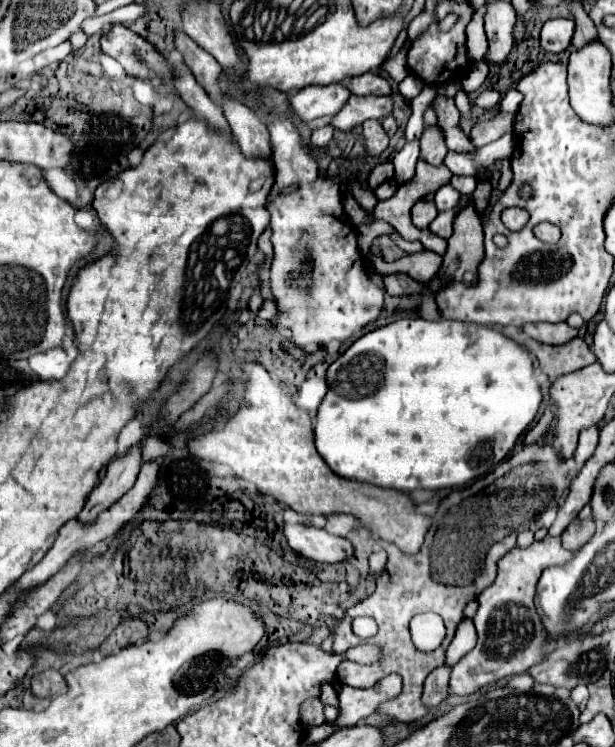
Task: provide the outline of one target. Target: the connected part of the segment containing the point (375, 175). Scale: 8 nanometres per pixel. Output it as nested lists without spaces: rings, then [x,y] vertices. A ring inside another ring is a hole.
[[[382,162],[382,164],[378,164],[372,172],[370,172],[370,176],[368,176],[368,186],[372,188],[372,190],[376,190],[384,180],[388,180],[388,178],[394,178],[394,168],[392,168],[392,162]]]

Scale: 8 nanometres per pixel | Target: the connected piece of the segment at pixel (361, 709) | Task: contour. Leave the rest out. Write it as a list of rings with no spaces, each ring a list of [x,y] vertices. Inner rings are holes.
[[[392,673],[376,684],[374,688],[358,689],[351,686],[336,686],[338,692],[338,718],[332,722],[336,728],[356,726],[368,714],[376,711],[376,706],[398,696],[403,682],[400,675]]]

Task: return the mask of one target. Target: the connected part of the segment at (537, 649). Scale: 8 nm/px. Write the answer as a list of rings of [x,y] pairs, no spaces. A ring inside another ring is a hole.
[[[546,536],[540,542],[532,542],[528,548],[512,548],[498,562],[498,576],[492,586],[488,586],[478,596],[478,612],[472,618],[478,634],[476,646],[452,668],[450,674],[450,694],[468,696],[484,686],[496,684],[514,674],[524,674],[530,666],[538,664],[546,652],[556,644],[546,642],[540,616],[534,608],[534,592],[538,578],[544,568],[564,564],[572,558],[572,552],[562,546],[560,538]]]

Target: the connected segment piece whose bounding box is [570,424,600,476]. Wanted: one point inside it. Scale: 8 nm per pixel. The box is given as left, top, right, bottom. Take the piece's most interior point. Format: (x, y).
(588, 439)

